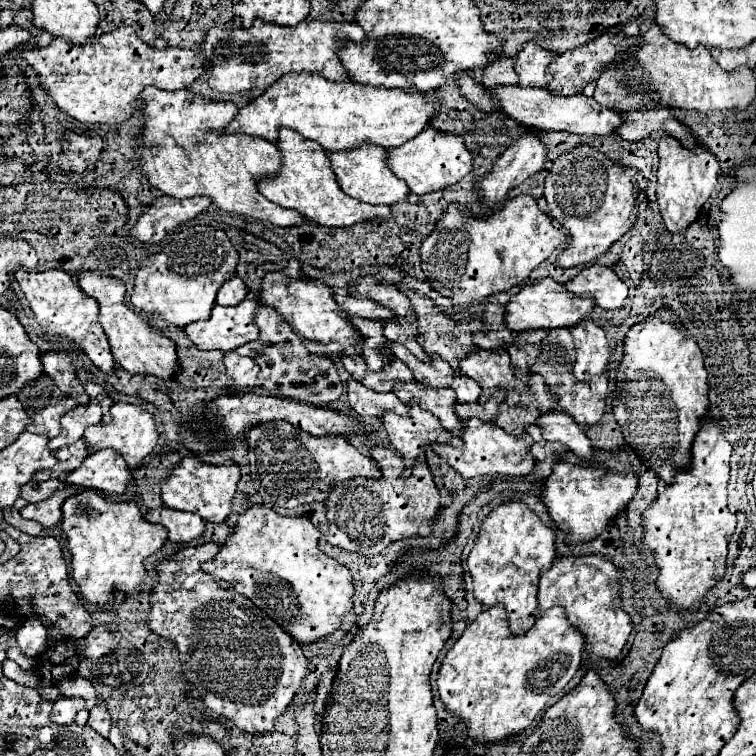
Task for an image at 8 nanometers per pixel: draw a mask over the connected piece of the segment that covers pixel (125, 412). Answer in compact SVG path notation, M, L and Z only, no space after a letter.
M116 401L112 405L110 413L112 413L112 421L110 423L102 423L100 421L96 425L86 427L84 439L90 445L90 451L98 451L98 449L104 449L104 447L120 451L120 455L124 457L128 467L136 469L142 461L146 461L146 457L150 455L150 451L158 443L158 431L156 431L154 415L150 411L138 407L138 405L128 403L128 401Z

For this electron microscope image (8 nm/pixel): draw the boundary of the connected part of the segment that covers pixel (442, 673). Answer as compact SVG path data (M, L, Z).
M496 605L484 609L464 631L464 635L454 643L454 647L446 653L442 667L438 671L438 691L444 705L460 715L468 725L468 735L476 741L498 741L504 737L512 737L520 731L532 727L538 713L542 713L552 699L564 691L566 683L574 677L580 667L584 653L584 637L576 627L572 627L566 619L564 607L552 607L536 619L534 627L526 635L512 635L508 627L508 615L504 605Z

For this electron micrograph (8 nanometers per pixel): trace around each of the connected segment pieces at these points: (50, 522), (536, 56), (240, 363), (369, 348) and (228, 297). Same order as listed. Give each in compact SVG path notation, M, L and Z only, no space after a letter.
M58 489L54 491L48 499L44 501L38 501L38 503L30 503L26 505L20 515L26 517L26 519L34 519L38 521L42 527L54 527L60 519L62 519L62 513L60 513L60 505L64 503L64 499L70 495L68 489Z
M526 43L514 61L514 69L524 87L546 87L550 73L548 65L552 63L554 53L542 49L536 43Z
M236 351L224 355L226 373L234 379L238 387L256 387L258 385L258 371L260 367L254 363L252 357L242 357Z
M352 315L350 319L354 323L354 327L362 333L364 337L364 349L362 349L362 355L368 363L368 367L372 371L376 369L382 369L388 361L392 361L392 351L388 347L388 341L382 333L382 323L380 321L372 321L372 319L364 319L364 317L358 317L358 315Z
M234 275L232 279L224 281L222 287L218 289L218 295L216 295L216 303L220 305L238 305L240 301L246 299L246 285L244 281L238 279L238 275Z

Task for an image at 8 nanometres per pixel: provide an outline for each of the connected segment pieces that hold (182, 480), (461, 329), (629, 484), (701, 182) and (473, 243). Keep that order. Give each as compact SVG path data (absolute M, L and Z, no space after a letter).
M184 457L182 461L176 463L170 475L164 481L160 481L160 491L166 507L178 511L192 511L200 515L204 521L222 523L228 519L232 511L232 499L238 481L240 481L240 467L234 461L210 465L206 461L200 461L198 457Z
M404 283L398 285L398 291L402 291L408 299L410 299L410 305L412 305L412 315L416 317L416 323L418 323L418 339L424 347L426 353L436 353L440 355L442 359L448 359L448 363L452 363L452 367L458 367L458 359L463 359L472 352L474 347L474 341L472 341L472 333L474 331L480 331L482 329L482 321L480 319L470 319L470 321L454 321L450 315L446 315L440 307L436 307L428 297L408 289Z
M558 461L552 467L550 477L544 485L544 503L550 511L550 517L566 533L566 543L576 545L580 541L594 539L600 535L616 515L628 507L638 487L638 477L628 473L614 473L604 467L582 467Z
M664 135L658 143L660 167L658 167L658 205L666 229L670 233L682 231L692 221L696 221L700 209L708 201L716 181L718 181L718 159L702 145L696 145L692 151L686 149L680 141L670 135Z
M518 195L506 201L504 209L488 217L466 217L458 203L450 203L436 221L434 231L422 241L422 271L430 287L450 297L454 311L462 311L468 301L484 301L494 293L520 285L564 241L566 235L554 229L550 217L540 211L536 199L530 195Z

